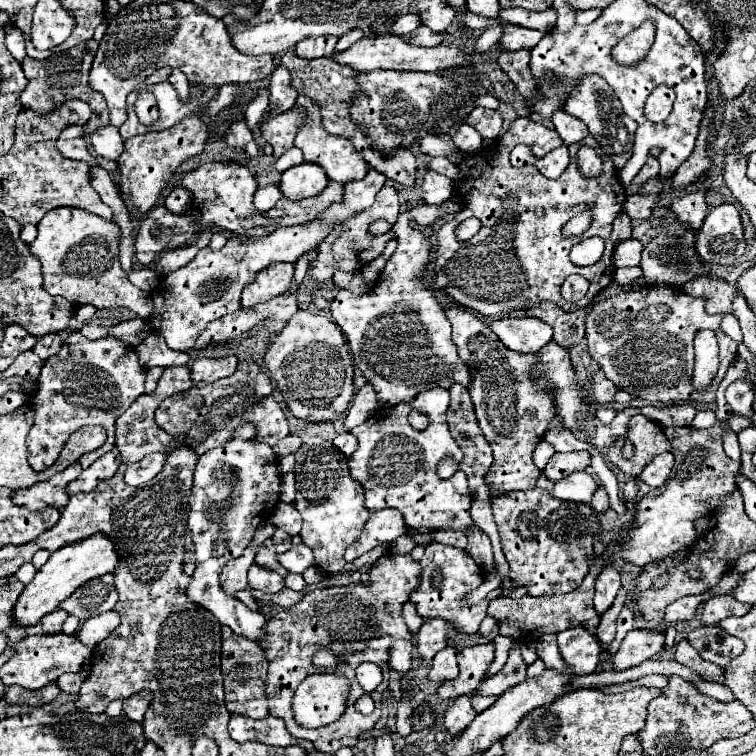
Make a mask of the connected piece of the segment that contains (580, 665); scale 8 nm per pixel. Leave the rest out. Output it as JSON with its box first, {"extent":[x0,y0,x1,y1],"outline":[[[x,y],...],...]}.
{"extent":[558,625,600,675],"outline":[[[584,625],[560,631],[558,647],[566,665],[576,675],[588,675],[596,671],[600,657],[600,643],[588,629],[584,629]]]}

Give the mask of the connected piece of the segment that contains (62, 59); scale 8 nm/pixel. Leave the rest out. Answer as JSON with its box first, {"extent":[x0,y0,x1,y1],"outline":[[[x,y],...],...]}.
{"extent":[20,39,104,117],"outline":[[[90,39],[90,41],[84,41],[68,51],[54,53],[44,61],[26,57],[22,61],[22,69],[28,79],[28,85],[20,97],[22,105],[26,109],[36,109],[36,113],[52,113],[52,109],[58,109],[64,101],[68,101],[68,97],[74,97],[74,99],[86,101],[92,107],[92,117],[98,117],[94,113],[96,107],[100,107],[100,105],[96,105],[96,101],[104,101],[104,97],[88,87],[88,71],[90,71],[92,59],[96,55],[96,49],[98,49],[98,41]]]}

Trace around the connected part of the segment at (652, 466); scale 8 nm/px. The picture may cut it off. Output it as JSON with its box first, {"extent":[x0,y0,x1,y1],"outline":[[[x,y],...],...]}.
{"extent":[640,453,674,487],"outline":[[[662,453],[658,457],[654,457],[654,461],[648,463],[648,467],[642,471],[640,479],[650,485],[650,487],[660,487],[668,481],[668,475],[674,467],[674,453]]]}

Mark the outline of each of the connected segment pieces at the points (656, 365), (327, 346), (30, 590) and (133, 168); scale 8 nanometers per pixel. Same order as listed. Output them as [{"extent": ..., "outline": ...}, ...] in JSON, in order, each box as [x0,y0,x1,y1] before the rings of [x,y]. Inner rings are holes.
[{"extent":[586,285,738,403],"outline":[[[644,285],[618,297],[592,305],[586,315],[586,341],[592,359],[606,367],[606,377],[618,387],[640,399],[660,403],[698,401],[712,403],[718,383],[722,381],[728,365],[736,357],[738,343],[718,331],[720,315],[708,315],[700,299],[688,297],[682,291]],[[700,329],[714,329],[720,347],[720,367],[706,391],[696,391],[692,385],[694,375],[694,335]]]},{"extent":[264,309,354,423],"outline":[[[300,309],[280,333],[268,337],[264,363],[276,381],[286,407],[298,419],[320,423],[344,413],[352,401],[354,361],[342,329],[322,313]]]},{"extent":[16,533,118,625],"outline":[[[96,533],[92,537],[86,537],[84,541],[76,541],[72,545],[64,545],[62,549],[56,549],[46,565],[36,573],[34,581],[24,587],[22,595],[16,603],[16,621],[20,625],[36,625],[46,613],[54,611],[64,599],[68,599],[74,589],[84,585],[86,581],[114,573],[118,565],[118,551],[114,549],[114,541],[110,537],[104,537],[104,533]]]},{"extent":[120,119,206,215],"outline":[[[184,119],[172,129],[152,131],[144,135],[136,135],[124,141],[124,153],[120,155],[120,189],[122,199],[126,201],[130,213],[142,215],[154,205],[160,197],[160,191],[168,185],[172,173],[190,157],[204,151],[206,129],[200,119]]]}]

